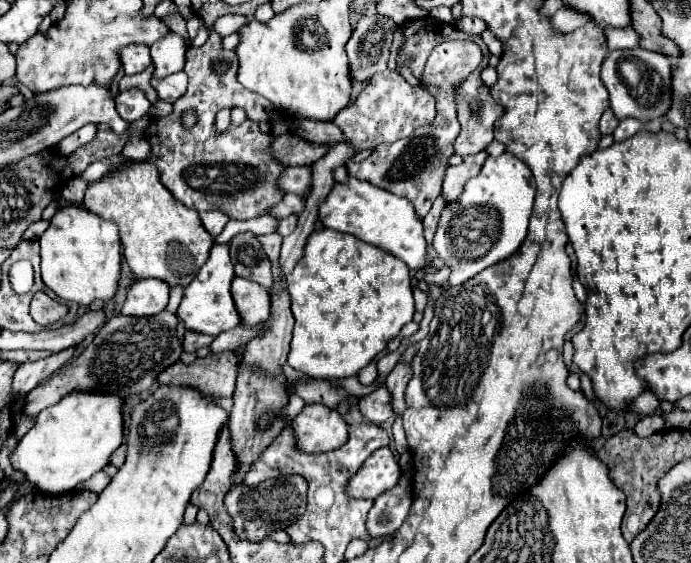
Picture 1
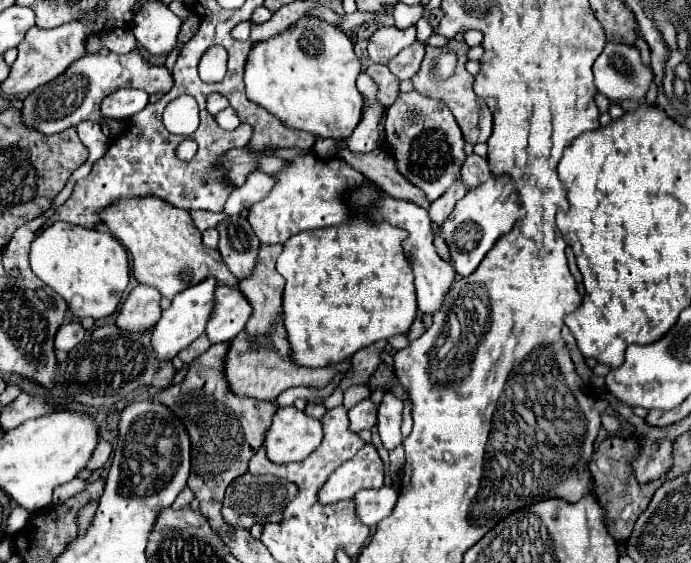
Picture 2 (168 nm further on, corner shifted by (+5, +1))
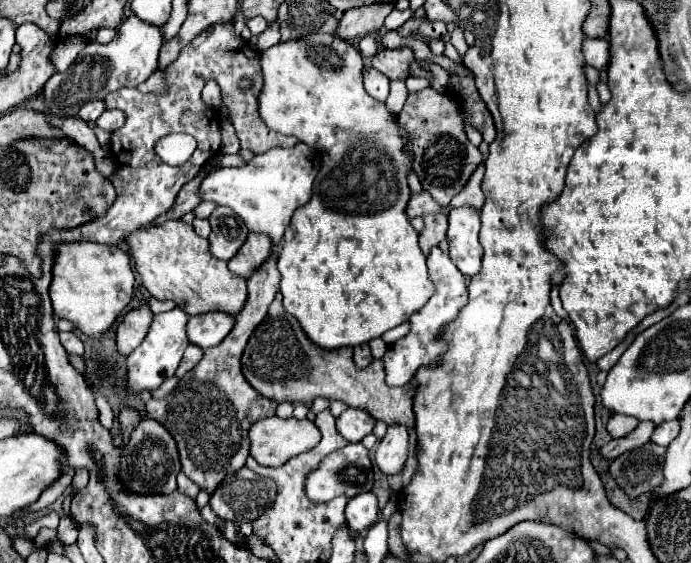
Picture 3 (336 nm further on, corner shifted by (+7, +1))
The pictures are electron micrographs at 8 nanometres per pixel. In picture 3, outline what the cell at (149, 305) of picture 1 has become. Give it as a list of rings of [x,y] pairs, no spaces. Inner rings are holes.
[[[147,304],[125,314],[125,318],[117,328],[117,348],[123,356],[129,356],[143,342],[151,320],[153,320],[153,314]]]

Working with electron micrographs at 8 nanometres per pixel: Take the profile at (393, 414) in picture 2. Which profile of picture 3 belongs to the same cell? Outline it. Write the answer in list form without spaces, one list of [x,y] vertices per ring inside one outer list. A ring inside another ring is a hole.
[[[389,426],[385,438],[379,442],[375,462],[385,476],[401,474],[409,454],[409,434],[405,426]]]

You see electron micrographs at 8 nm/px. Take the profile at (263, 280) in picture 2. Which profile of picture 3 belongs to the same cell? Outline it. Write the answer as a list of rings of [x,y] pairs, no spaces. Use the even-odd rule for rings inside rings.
[[[249,232],[241,250],[227,262],[229,270],[233,270],[235,274],[239,274],[243,278],[249,278],[249,274],[261,262],[265,262],[265,256],[269,256],[269,252],[271,252],[269,236],[259,234],[259,232]]]

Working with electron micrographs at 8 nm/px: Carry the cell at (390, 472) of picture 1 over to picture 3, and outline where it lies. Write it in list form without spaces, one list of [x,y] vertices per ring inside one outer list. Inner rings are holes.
[[[347,444],[341,450],[327,454],[321,464],[305,476],[305,494],[311,502],[329,502],[337,496],[353,498],[361,492],[369,492],[373,486],[373,468],[369,452],[363,444]]]

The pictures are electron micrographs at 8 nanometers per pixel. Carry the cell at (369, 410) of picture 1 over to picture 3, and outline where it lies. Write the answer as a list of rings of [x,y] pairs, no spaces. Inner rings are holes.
[[[347,408],[341,418],[337,418],[337,430],[339,434],[347,440],[347,442],[361,442],[367,434],[371,434],[375,426],[375,418],[365,412],[365,410],[357,410],[357,408]]]

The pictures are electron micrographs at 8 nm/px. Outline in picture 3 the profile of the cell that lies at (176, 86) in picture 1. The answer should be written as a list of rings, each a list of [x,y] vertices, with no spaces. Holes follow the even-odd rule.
[[[131,14],[119,24],[119,32],[109,44],[99,44],[99,42],[87,44],[81,50],[77,62],[69,66],[65,74],[53,74],[47,80],[43,88],[45,104],[53,114],[57,112],[59,116],[75,116],[85,102],[103,100],[109,92],[125,86],[137,88],[155,72],[161,46],[163,46],[161,28],[143,22],[135,14]]]

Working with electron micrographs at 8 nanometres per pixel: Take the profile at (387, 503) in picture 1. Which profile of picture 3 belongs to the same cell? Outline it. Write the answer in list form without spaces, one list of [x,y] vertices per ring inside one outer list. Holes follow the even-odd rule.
[[[373,492],[357,494],[357,498],[351,498],[345,508],[347,524],[353,532],[363,532],[371,528],[377,522],[377,498]]]

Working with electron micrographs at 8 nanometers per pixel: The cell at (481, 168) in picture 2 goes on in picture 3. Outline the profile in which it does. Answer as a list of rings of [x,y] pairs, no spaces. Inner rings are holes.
[[[479,166],[475,172],[473,172],[473,178],[469,178],[467,186],[451,200],[451,208],[459,208],[459,206],[471,206],[475,210],[481,210],[483,202],[485,202],[485,196],[481,192],[481,180],[483,180],[483,174],[485,174],[485,168]]]

